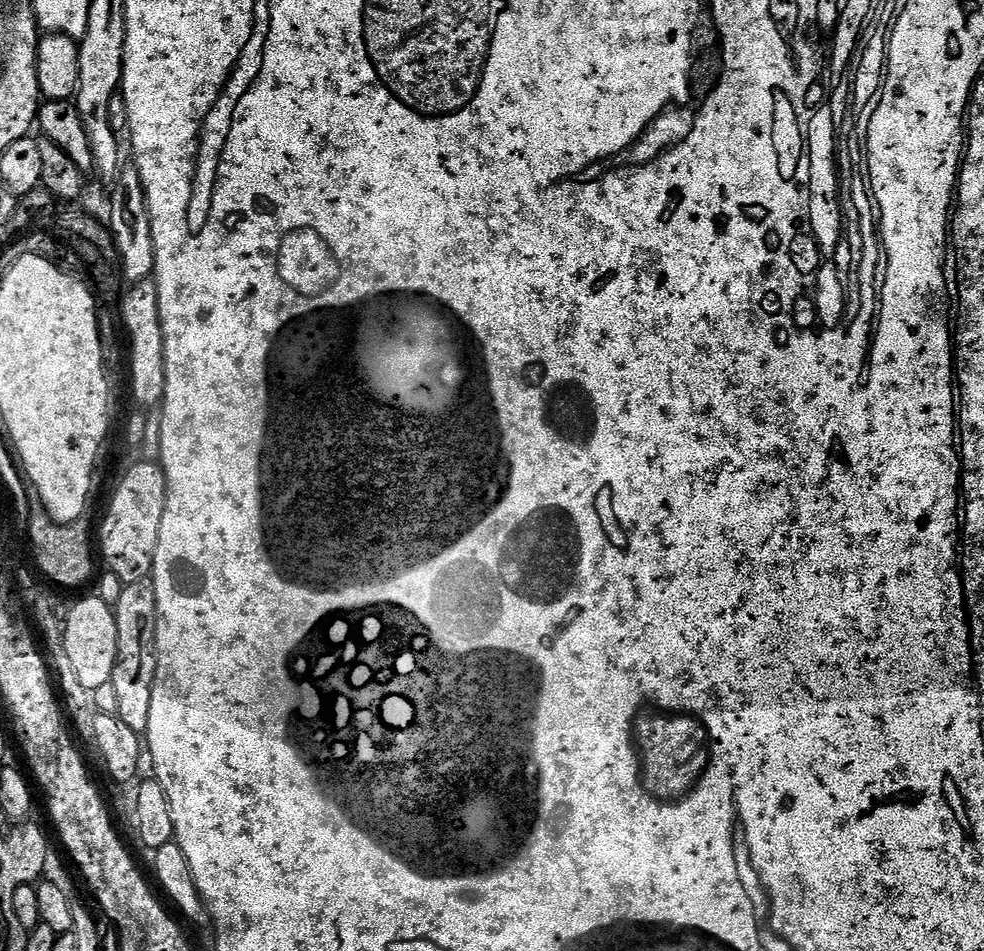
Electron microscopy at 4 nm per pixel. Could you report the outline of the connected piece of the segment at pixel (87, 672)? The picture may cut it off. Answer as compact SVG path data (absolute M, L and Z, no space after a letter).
M89 594L69 610L68 621L65 619L62 627L66 657L70 658L81 686L91 694L98 690L98 686L110 684L114 662L118 658L118 626L113 605L102 602L95 594Z

